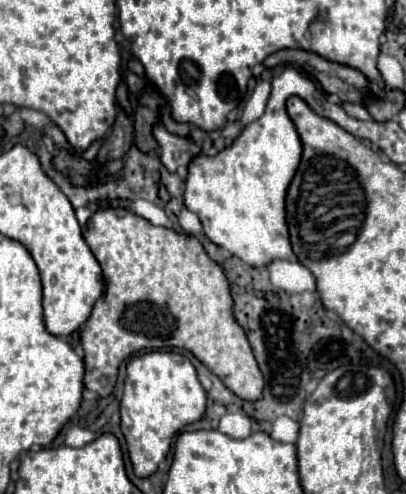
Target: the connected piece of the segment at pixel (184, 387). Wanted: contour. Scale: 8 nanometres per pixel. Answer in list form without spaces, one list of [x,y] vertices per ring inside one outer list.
[[[150,351],[130,359],[124,395],[120,401],[120,429],[126,439],[134,475],[148,477],[168,455],[172,437],[186,425],[198,421],[206,409],[206,391],[188,357],[168,351]]]

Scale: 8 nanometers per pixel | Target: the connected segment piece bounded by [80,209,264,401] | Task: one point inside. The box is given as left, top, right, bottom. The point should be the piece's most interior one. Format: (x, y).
(161, 290)

